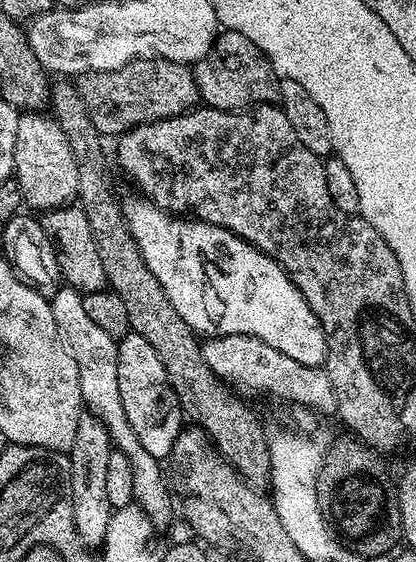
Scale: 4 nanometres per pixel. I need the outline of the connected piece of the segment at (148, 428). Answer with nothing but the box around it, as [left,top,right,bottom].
[116,331,184,459]

